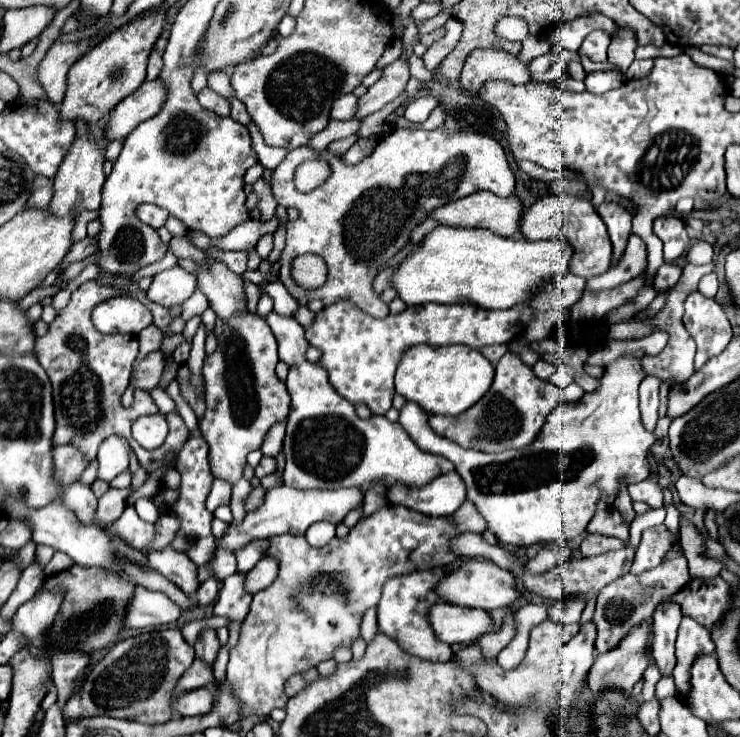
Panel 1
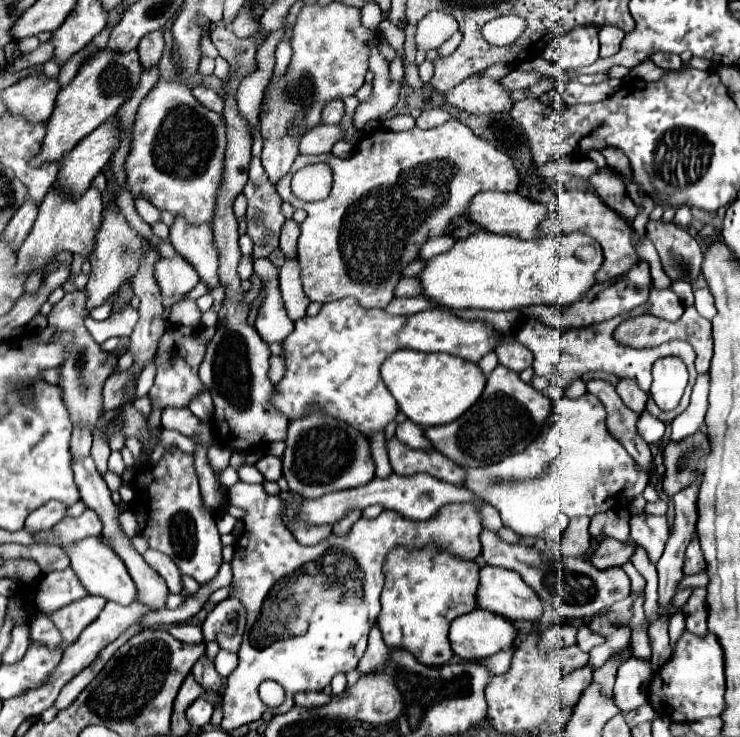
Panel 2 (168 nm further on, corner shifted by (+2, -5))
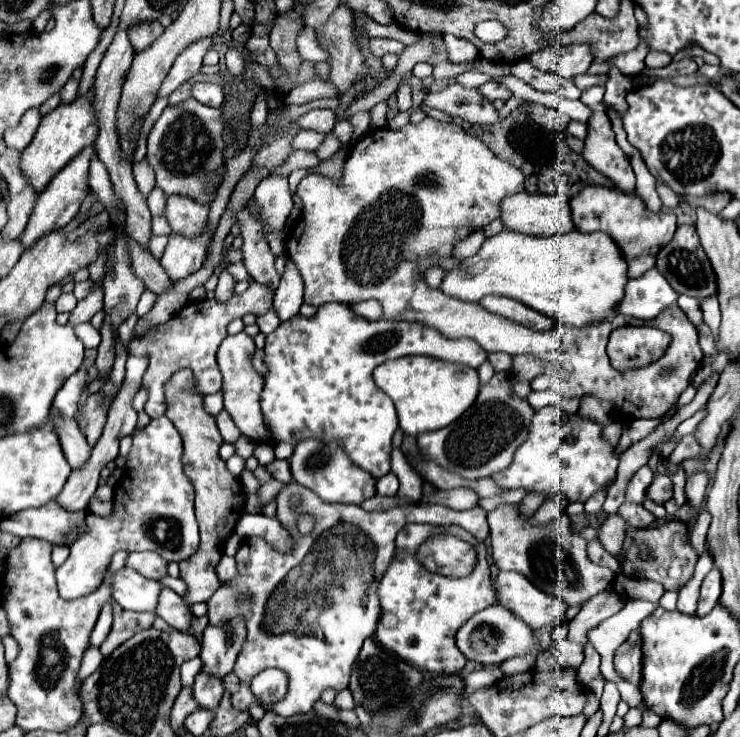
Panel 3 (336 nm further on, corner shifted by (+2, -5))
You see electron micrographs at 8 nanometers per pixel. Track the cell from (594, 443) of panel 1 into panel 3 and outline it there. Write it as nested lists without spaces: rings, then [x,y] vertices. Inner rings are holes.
[[[543,407],[535,411],[529,437],[517,449],[513,463],[495,473],[493,481],[503,489],[527,489],[545,493],[553,499],[559,491],[563,491],[569,501],[587,501],[595,491],[605,487],[617,473],[617,457],[613,453],[613,445],[603,441],[601,425],[581,419],[577,415],[563,415],[559,407]]]

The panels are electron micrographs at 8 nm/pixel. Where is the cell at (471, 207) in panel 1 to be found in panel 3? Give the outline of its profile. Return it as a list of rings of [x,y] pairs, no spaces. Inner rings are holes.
[[[517,193],[511,197],[505,197],[501,201],[501,219],[507,229],[525,233],[525,235],[539,235],[539,237],[549,237],[549,235],[565,235],[575,229],[571,209],[569,209],[569,197],[565,193],[555,193],[555,195],[531,195],[531,193]]]

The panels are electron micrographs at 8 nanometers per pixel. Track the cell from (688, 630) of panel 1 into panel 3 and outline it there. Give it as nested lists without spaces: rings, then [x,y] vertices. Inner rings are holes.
[[[713,567],[701,583],[701,599],[699,599],[697,615],[705,617],[715,607],[719,597],[721,597],[721,571],[717,567]]]

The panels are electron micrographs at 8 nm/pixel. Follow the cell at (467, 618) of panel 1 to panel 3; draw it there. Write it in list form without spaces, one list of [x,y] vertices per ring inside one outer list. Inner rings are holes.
[[[489,605],[481,611],[477,611],[465,625],[461,625],[461,629],[457,631],[457,647],[459,651],[467,657],[467,659],[473,659],[473,661],[479,661],[483,665],[499,665],[511,657],[521,657],[521,655],[531,655],[531,653],[539,653],[539,641],[535,639],[533,635],[533,629],[529,629],[529,625],[525,625],[525,621],[521,621],[517,615],[509,613],[509,609],[501,607],[501,605]],[[486,625],[491,625],[499,631],[499,643],[495,649],[487,649],[483,653],[477,653],[475,649],[471,649],[471,641],[469,641],[469,635],[473,633],[473,629],[478,629]]]

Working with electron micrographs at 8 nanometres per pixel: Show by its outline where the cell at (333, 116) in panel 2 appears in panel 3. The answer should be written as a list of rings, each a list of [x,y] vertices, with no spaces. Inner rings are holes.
[[[311,109],[309,113],[299,117],[299,125],[303,129],[313,129],[327,135],[335,127],[335,113],[331,109]]]

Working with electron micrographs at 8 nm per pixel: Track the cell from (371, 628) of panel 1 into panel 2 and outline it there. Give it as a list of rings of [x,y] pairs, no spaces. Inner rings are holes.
[[[373,625],[371,631],[369,631],[367,651],[365,651],[365,655],[361,657],[361,661],[359,661],[357,667],[359,667],[361,673],[371,673],[371,671],[377,671],[379,667],[383,667],[385,661],[387,661],[387,657],[389,657],[389,647],[385,645],[385,641],[383,641],[383,637],[381,637],[379,627]]]

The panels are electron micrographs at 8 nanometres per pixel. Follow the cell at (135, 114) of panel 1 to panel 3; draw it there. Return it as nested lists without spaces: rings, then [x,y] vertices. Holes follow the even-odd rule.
[[[93,147],[83,149],[65,169],[61,169],[61,173],[57,173],[57,177],[53,177],[53,181],[47,185],[47,189],[39,195],[37,205],[31,213],[31,219],[29,219],[29,223],[23,231],[23,237],[21,237],[21,245],[25,249],[29,249],[43,235],[47,235],[55,229],[61,229],[61,227],[65,227],[67,223],[71,223],[75,219],[85,195],[89,193],[89,161],[91,161],[93,155],[95,155]]]

